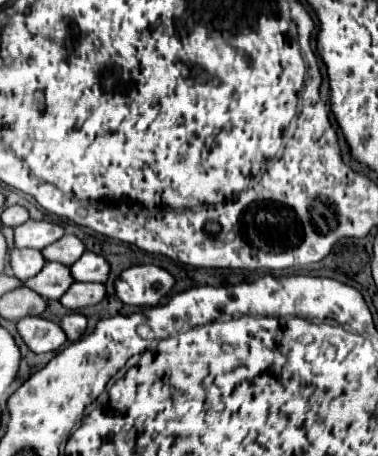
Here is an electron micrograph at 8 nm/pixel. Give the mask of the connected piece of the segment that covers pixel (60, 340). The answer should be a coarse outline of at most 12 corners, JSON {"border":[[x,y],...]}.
{"border":[[22,318],[18,332],[34,354],[68,342],[58,322]]}

